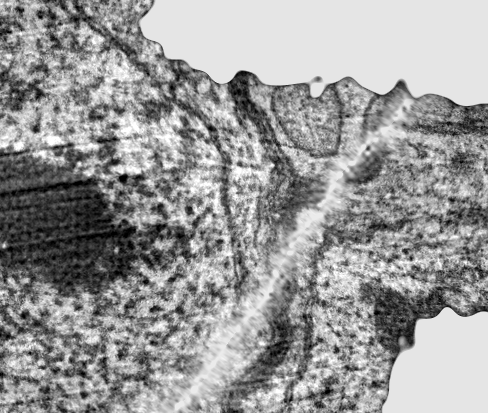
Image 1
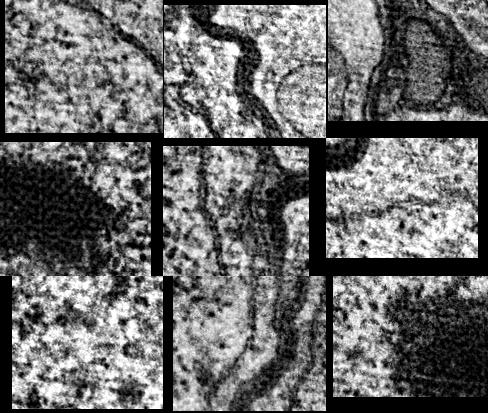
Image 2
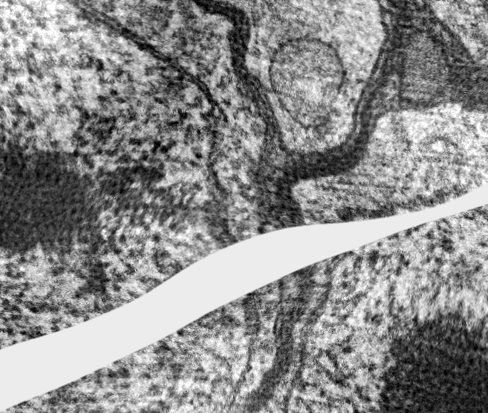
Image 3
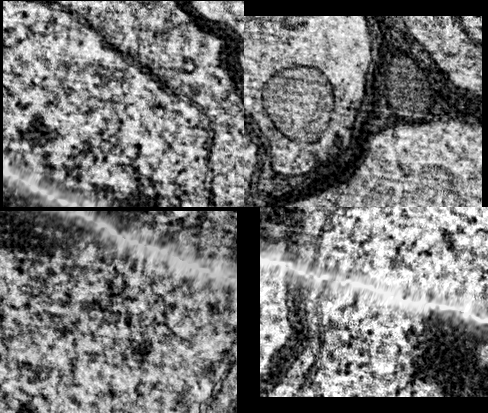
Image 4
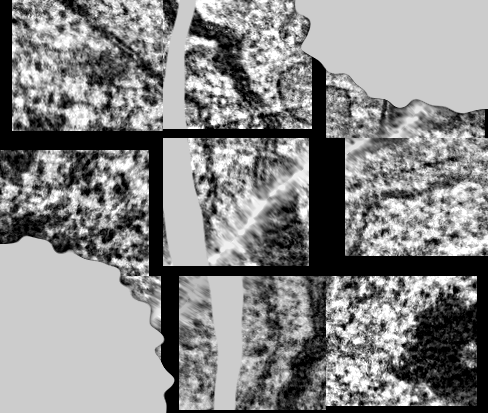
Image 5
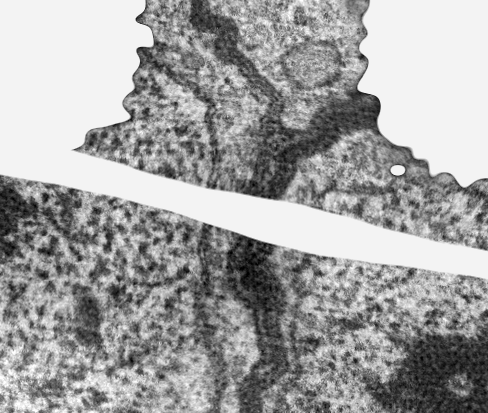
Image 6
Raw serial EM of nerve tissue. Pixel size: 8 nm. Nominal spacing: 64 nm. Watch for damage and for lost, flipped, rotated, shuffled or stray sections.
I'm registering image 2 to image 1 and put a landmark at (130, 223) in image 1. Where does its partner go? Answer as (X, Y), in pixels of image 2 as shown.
(117, 215)

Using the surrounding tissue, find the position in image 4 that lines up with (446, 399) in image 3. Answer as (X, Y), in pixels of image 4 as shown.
(470, 362)

